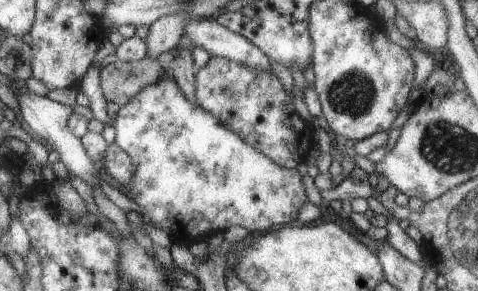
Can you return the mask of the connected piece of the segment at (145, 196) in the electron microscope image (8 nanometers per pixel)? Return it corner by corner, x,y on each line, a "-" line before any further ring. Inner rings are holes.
165,75
161,76
157,82
145,86
141,92
131,99
127,100
125,105
119,106
119,110
115,115
115,122
113,122
115,130
114,144
117,144
123,152
125,152
133,164
133,176
131,180
121,186
117,184
113,178
109,178
107,174
100,173
100,178
103,182
108,183
111,188
115,188
118,192
121,192
124,196
132,200
137,206
143,208
141,214
141,220
143,222
151,223
154,228
165,232
170,240
171,245
180,245
181,247
188,248
194,243
199,243
201,241
205,242
213,232
225,232
232,225
245,226
248,233
263,234
265,230
269,230
271,226
283,226
283,224
289,224
289,222
294,222
297,219
297,212
299,208
308,202
307,196
304,192
304,187
301,183
301,177
296,169
287,169
277,166
267,158
263,156
261,152
253,150
251,146
247,146
237,134
233,134
229,128
225,128
215,116
211,116
207,110
203,110
198,105
193,106
185,96
180,92
177,84
174,82
171,76

